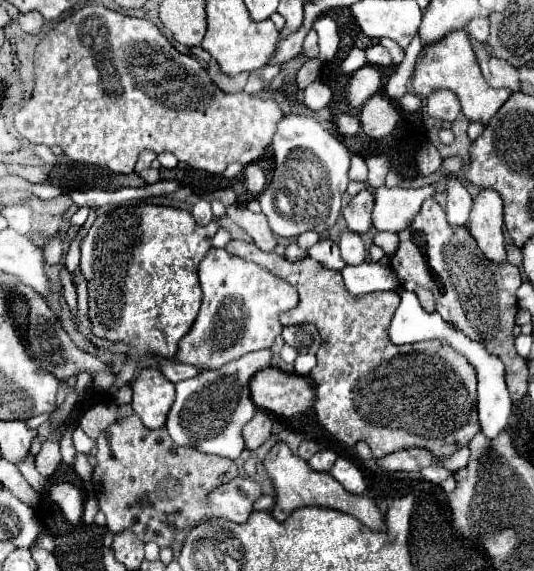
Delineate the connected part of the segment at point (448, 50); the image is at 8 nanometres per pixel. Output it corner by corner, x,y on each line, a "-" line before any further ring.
453,30
445,38
441,38
439,42
425,46
421,50
415,70
413,70
413,88
419,96
427,96
437,88
449,88
451,92
457,94
463,114
471,122
487,124
495,116
495,112
505,104
511,90
487,86
487,82
481,74
481,68
479,68
479,60
471,48
473,46
471,46
471,40
465,34
465,30

